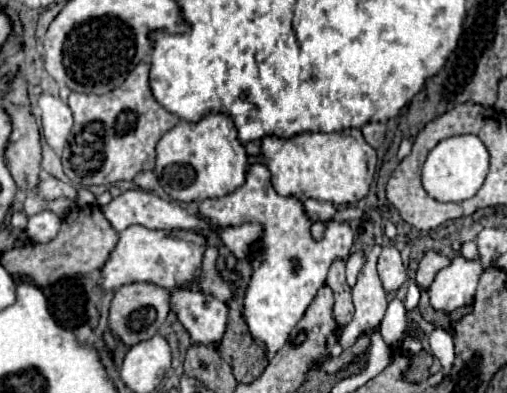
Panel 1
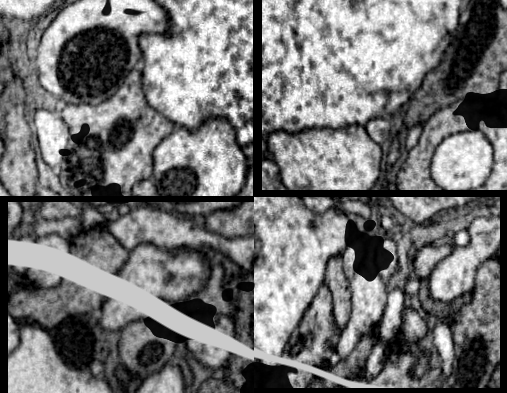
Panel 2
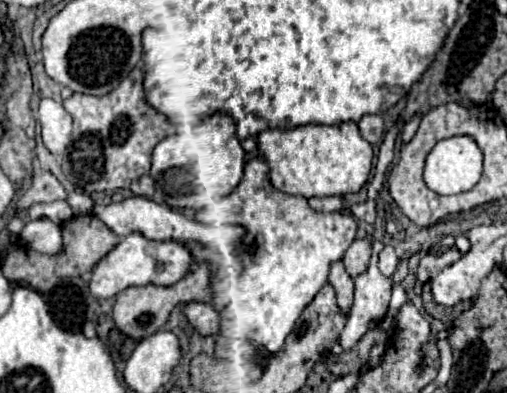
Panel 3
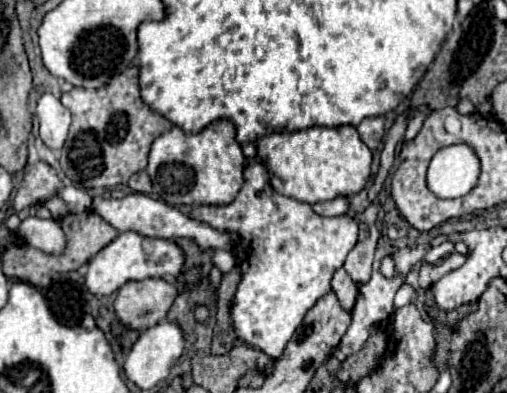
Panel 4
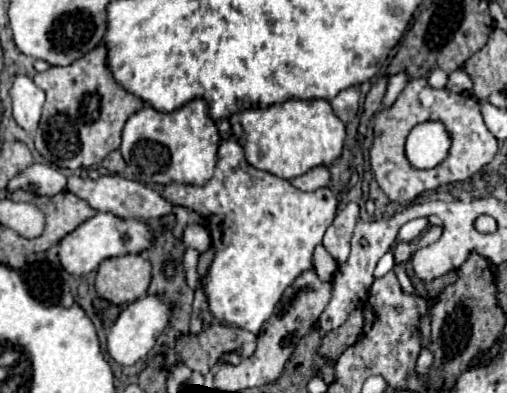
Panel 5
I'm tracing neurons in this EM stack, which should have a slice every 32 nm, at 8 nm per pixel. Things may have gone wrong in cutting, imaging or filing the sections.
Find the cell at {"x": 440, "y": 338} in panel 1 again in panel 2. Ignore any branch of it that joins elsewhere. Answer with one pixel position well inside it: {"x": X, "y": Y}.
{"x": 442, "y": 334}

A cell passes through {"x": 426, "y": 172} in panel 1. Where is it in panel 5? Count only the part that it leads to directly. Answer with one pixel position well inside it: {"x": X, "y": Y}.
{"x": 428, "y": 144}

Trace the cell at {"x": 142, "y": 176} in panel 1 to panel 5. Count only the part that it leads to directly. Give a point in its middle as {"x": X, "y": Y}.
{"x": 114, "y": 163}

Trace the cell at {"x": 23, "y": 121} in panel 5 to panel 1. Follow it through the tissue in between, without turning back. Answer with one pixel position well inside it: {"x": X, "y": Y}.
{"x": 57, "y": 121}

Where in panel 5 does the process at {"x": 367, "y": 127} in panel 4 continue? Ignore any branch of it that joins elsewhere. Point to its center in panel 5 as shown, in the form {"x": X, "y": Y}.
{"x": 346, "y": 104}

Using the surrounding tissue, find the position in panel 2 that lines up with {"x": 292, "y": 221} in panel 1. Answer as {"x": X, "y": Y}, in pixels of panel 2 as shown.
{"x": 288, "y": 216}

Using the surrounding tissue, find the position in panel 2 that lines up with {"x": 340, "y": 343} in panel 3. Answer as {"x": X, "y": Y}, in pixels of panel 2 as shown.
{"x": 338, "y": 355}

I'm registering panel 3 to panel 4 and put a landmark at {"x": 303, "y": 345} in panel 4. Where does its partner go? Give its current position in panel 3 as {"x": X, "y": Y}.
{"x": 302, "y": 340}

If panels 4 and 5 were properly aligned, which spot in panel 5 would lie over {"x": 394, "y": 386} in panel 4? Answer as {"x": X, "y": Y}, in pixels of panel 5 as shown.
{"x": 374, "y": 359}

